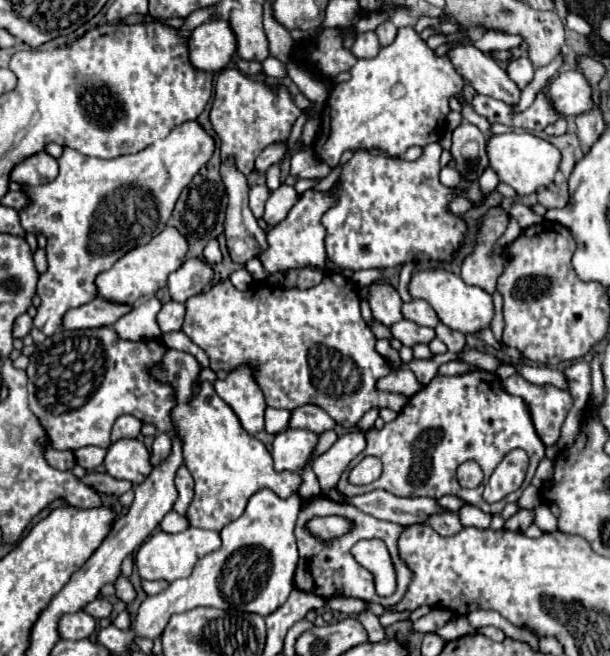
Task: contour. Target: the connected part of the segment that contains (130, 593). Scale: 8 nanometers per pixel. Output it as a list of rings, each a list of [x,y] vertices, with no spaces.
[[[119,576],[117,578],[117,582],[115,582],[115,588],[117,588],[117,598],[119,600],[123,600],[125,604],[129,604],[129,602],[133,602],[135,598],[137,598],[137,594],[135,594],[135,590],[133,590],[133,586],[131,586],[131,582],[127,580],[127,578],[123,578],[123,576]]]

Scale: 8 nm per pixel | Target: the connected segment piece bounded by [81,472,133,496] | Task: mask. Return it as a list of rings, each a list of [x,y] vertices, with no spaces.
[[[87,473],[81,481],[88,486],[95,488],[100,493],[120,496],[130,490],[133,485],[129,481],[117,480],[108,473]]]

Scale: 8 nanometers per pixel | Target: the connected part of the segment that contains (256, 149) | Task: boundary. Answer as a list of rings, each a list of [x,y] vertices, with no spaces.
[[[225,68],[217,76],[215,98],[209,116],[215,132],[221,138],[221,160],[231,158],[237,170],[249,176],[255,156],[259,156],[259,152],[271,144],[285,142],[293,122],[301,116],[301,110],[293,104],[287,88],[277,88],[277,92],[273,92],[273,88],[247,78],[239,70]]]

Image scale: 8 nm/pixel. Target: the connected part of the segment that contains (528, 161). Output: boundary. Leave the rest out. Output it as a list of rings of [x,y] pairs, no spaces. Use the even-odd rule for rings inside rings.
[[[511,132],[511,134],[493,136],[487,142],[487,154],[489,154],[489,164],[497,172],[499,180],[509,184],[519,196],[533,194],[539,188],[547,188],[549,184],[553,184],[555,172],[561,162],[561,154],[551,142],[547,142],[539,136],[533,136],[529,132],[525,132],[525,134]]]

